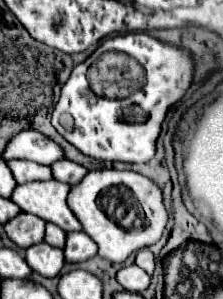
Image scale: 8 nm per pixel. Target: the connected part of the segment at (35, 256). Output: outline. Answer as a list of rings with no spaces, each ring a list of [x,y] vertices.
[[[41,242],[41,244],[27,248],[25,260],[35,272],[39,272],[45,278],[55,278],[61,272],[61,268],[65,266],[63,250],[53,248],[47,242]]]

